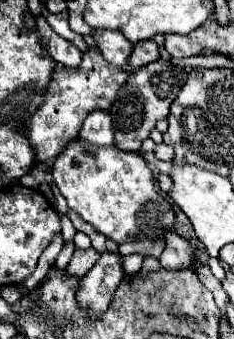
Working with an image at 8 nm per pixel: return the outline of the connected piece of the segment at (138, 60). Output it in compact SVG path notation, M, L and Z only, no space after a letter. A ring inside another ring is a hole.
M148 39L148 41L140 41L134 45L132 49L132 57L130 57L130 67L132 69L140 69L144 65L148 65L150 61L158 61L160 53L158 53L158 45L156 41Z

